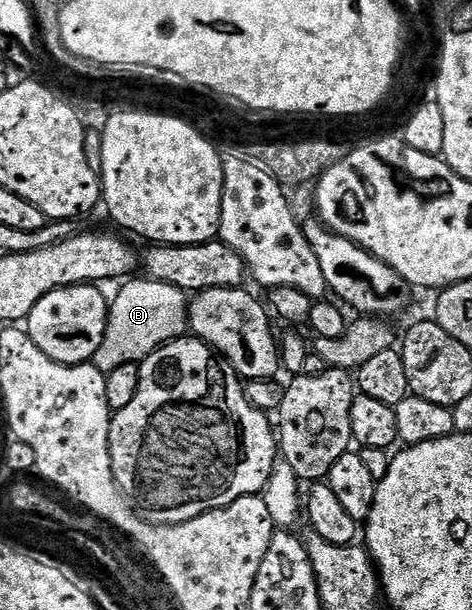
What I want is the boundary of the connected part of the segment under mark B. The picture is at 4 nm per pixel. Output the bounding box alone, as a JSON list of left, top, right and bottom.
[93,277,189,374]

